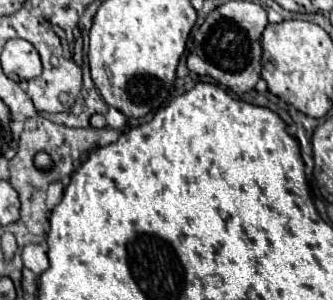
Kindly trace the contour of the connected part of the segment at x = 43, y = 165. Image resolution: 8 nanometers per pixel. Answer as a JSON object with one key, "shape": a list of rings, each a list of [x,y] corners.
{"shape":[[[39,152],[39,154],[35,154],[33,164],[35,164],[35,168],[37,168],[37,170],[47,172],[47,170],[51,170],[51,168],[53,168],[53,158],[51,158],[49,154],[45,154],[45,152]]]}

